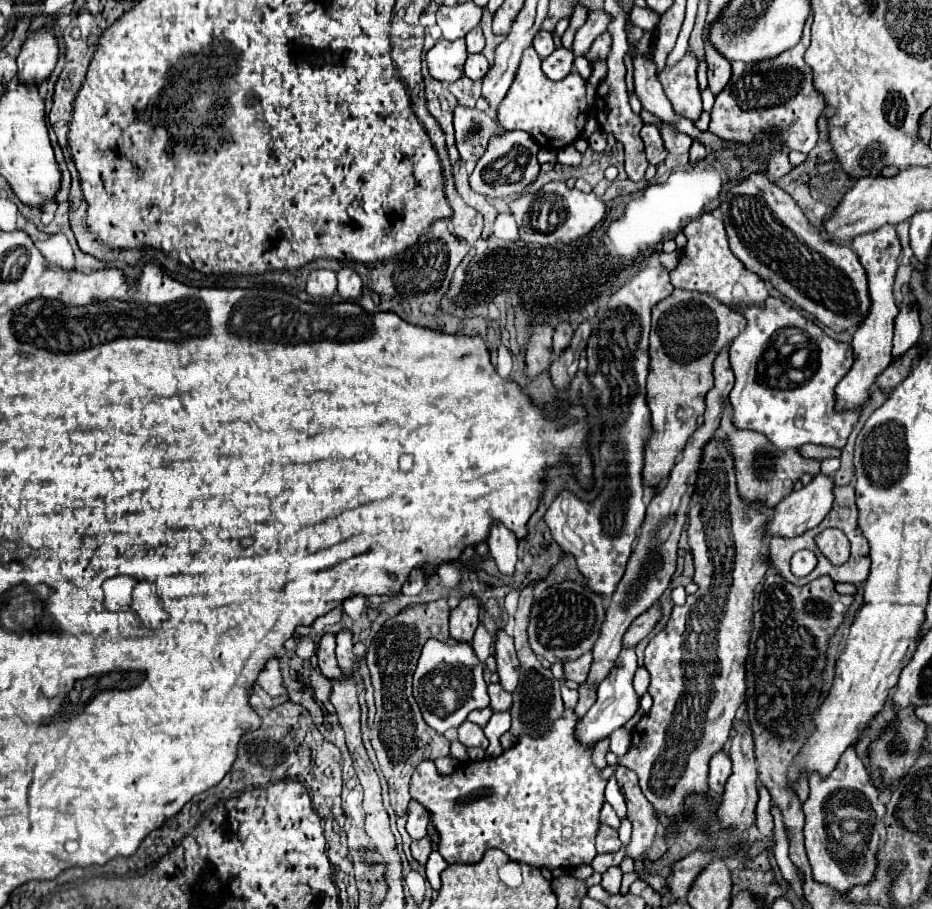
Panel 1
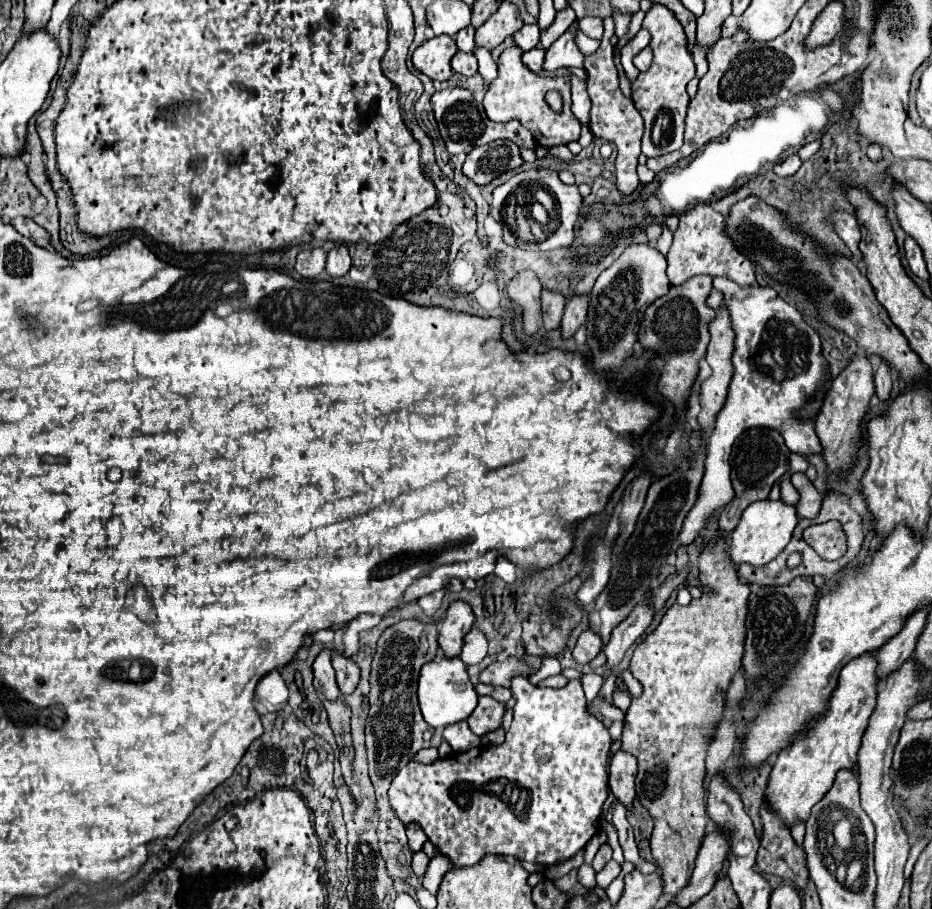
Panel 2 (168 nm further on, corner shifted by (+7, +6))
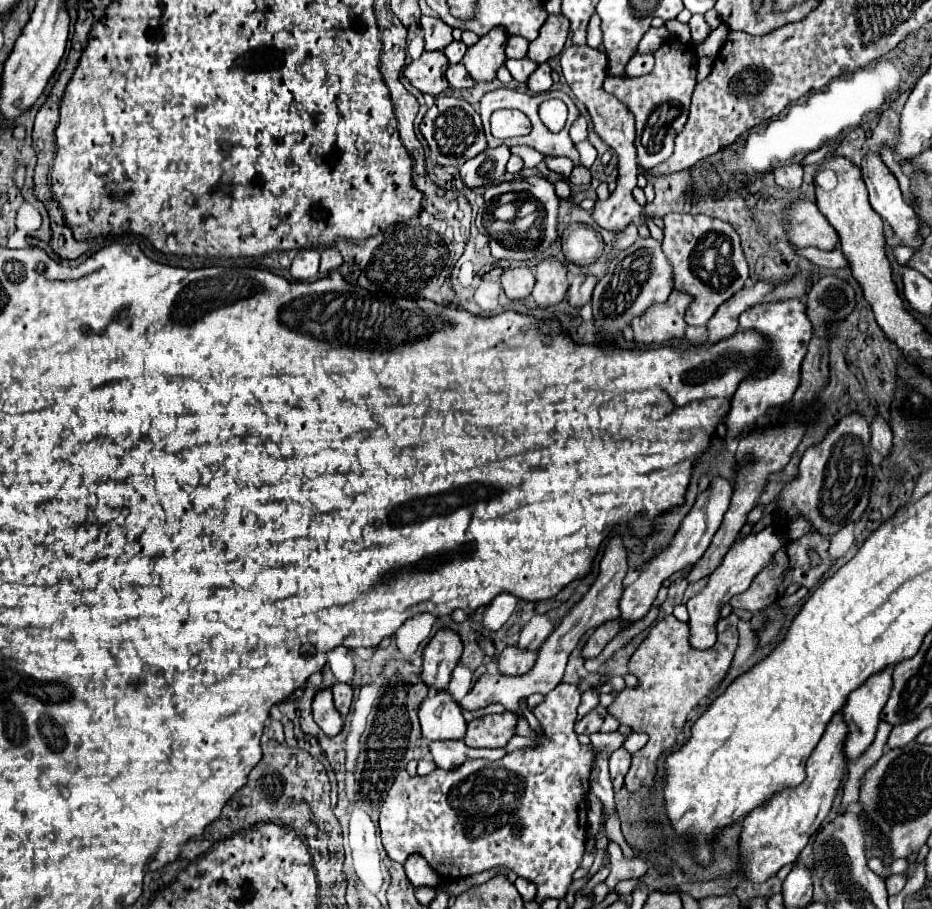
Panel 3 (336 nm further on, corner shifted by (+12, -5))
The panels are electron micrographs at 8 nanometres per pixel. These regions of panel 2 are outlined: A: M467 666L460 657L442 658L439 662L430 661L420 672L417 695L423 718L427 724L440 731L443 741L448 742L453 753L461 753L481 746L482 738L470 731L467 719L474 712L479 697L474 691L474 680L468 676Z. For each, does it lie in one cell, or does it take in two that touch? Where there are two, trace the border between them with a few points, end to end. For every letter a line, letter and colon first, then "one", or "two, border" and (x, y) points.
A: two, border (466, 721), (450, 723), (439, 730)

